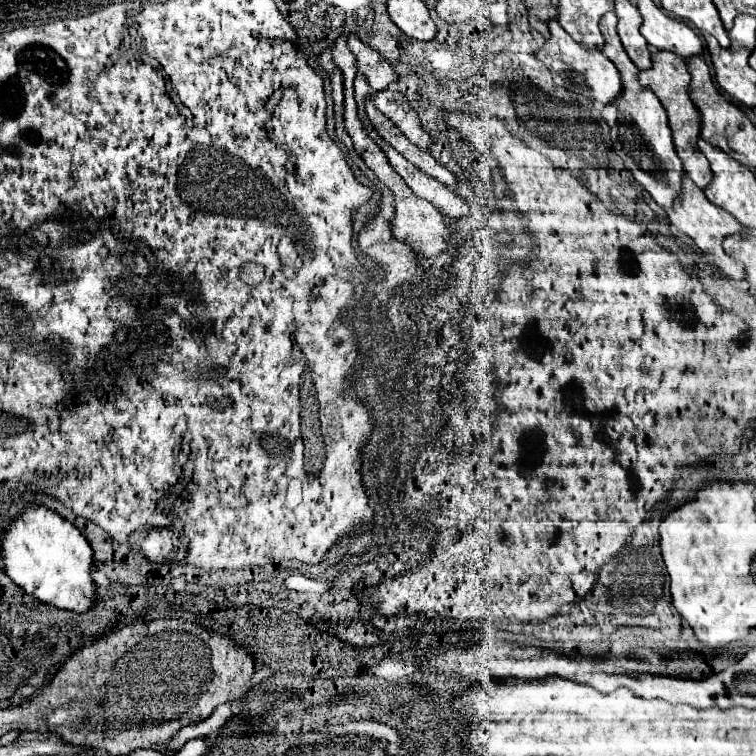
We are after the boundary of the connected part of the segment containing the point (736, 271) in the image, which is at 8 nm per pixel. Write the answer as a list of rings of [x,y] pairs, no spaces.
[[[685,175],[681,201],[677,201],[677,209],[673,209],[673,213],[669,213],[669,221],[683,235],[691,237],[695,241],[695,245],[701,249],[701,254],[708,259],[710,264],[717,267],[717,270],[721,271],[723,275],[738,281],[745,279],[744,265],[740,261],[729,257],[722,247],[725,237],[743,233],[743,225],[733,215],[729,215],[725,209],[709,203],[705,193],[687,175]]]

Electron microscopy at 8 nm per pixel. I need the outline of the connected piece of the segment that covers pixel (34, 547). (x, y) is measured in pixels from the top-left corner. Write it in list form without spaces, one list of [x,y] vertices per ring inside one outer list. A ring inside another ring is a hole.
[[[31,505],[7,529],[1,543],[5,573],[29,595],[43,603],[75,613],[87,613],[97,603],[95,583],[91,577],[93,549],[81,531],[57,513]]]

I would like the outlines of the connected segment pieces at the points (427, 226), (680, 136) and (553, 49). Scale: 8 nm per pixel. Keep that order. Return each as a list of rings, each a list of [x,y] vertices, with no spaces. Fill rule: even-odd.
[[[341,35],[337,39],[337,47],[333,51],[333,59],[335,63],[339,65],[339,69],[343,71],[343,77],[345,77],[345,127],[347,127],[347,133],[351,135],[353,143],[355,143],[355,149],[359,151],[359,155],[365,159],[365,163],[375,171],[375,175],[379,177],[379,181],[383,181],[393,193],[395,193],[395,223],[393,223],[393,233],[397,239],[405,239],[409,241],[409,245],[413,245],[413,249],[417,249],[417,253],[421,253],[421,257],[437,257],[439,253],[443,253],[447,249],[447,243],[451,239],[451,235],[455,233],[455,227],[453,223],[445,219],[445,215],[435,207],[431,205],[429,201],[425,199],[419,199],[417,195],[413,195],[413,191],[407,187],[407,183],[395,173],[395,169],[391,167],[391,163],[387,161],[385,153],[381,151],[381,147],[367,135],[367,131],[363,129],[363,123],[361,119],[357,117],[357,103],[355,103],[355,97],[353,97],[353,79],[357,75],[357,59],[355,55],[349,51],[349,45],[347,45],[347,37],[349,35]]]
[[[655,51],[653,53],[653,67],[649,71],[641,71],[639,81],[641,81],[641,85],[649,87],[659,97],[659,101],[663,103],[663,107],[669,115],[669,125],[671,125],[671,131],[673,131],[675,149],[677,149],[681,161],[685,161],[685,171],[701,189],[705,189],[705,185],[711,183],[713,171],[709,167],[707,157],[697,147],[697,141],[701,137],[701,113],[699,113],[699,109],[695,107],[695,103],[689,95],[691,77],[689,77],[685,61],[681,61],[679,57],[673,57],[673,53]]]
[[[553,21],[553,25],[549,25],[549,29],[551,29],[551,39],[547,39],[545,45],[537,51],[537,57],[543,61],[543,65],[551,73],[561,75],[565,79],[565,87],[569,91],[581,93],[583,97],[589,97],[603,105],[613,103],[617,97],[621,97],[621,93],[623,93],[621,75],[619,75],[617,67],[601,51],[593,53],[589,49],[581,49],[581,45],[577,45],[573,41],[573,37],[569,37],[569,33],[557,21]],[[591,61],[597,61],[597,63],[591,63]]]

